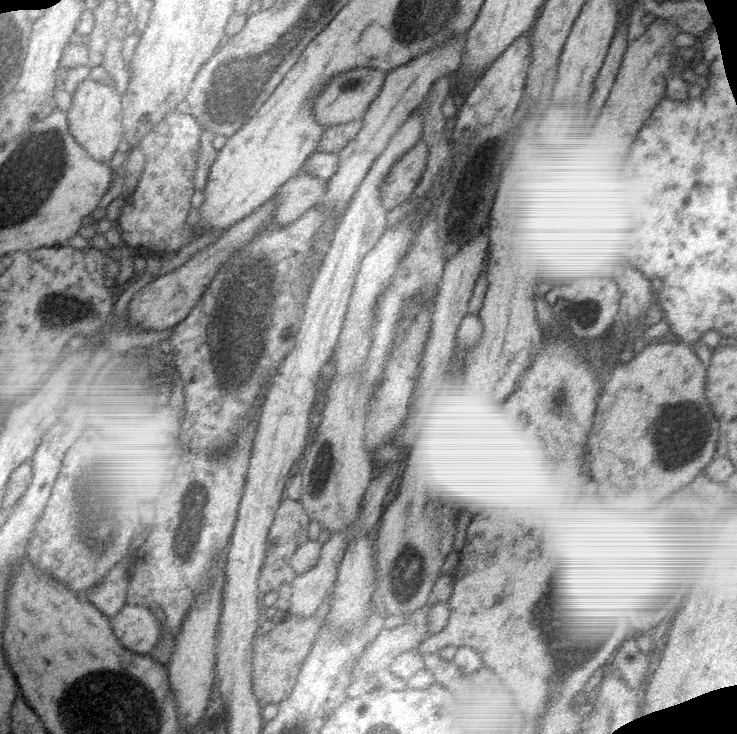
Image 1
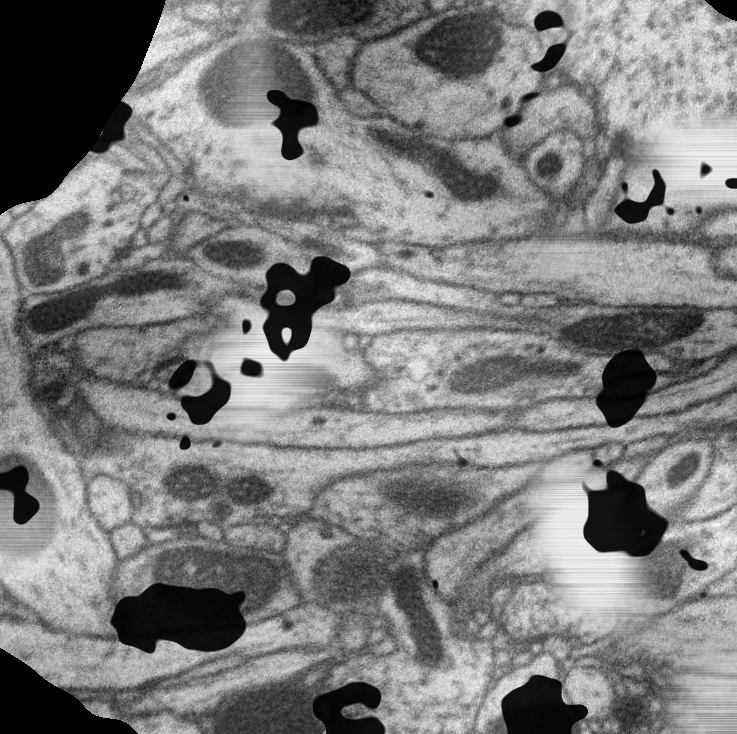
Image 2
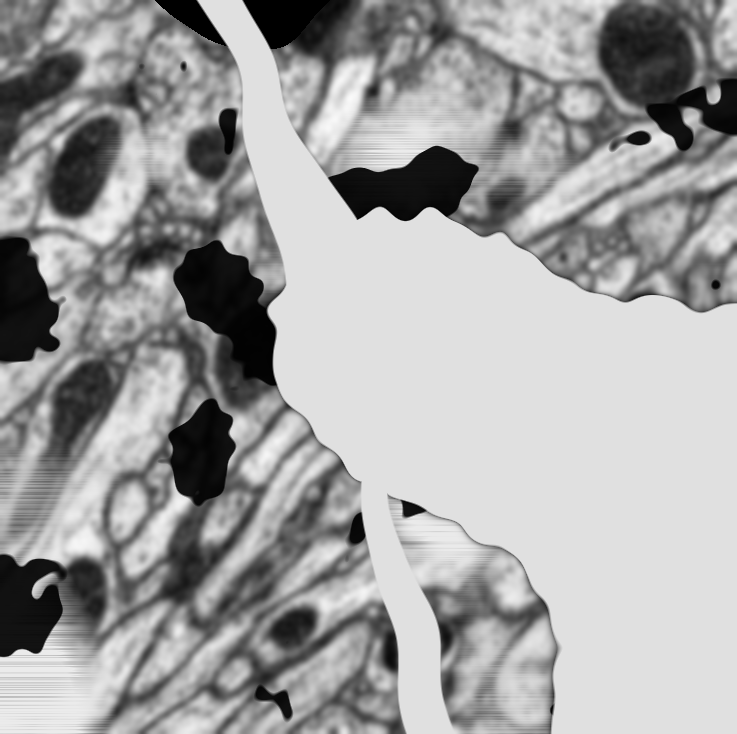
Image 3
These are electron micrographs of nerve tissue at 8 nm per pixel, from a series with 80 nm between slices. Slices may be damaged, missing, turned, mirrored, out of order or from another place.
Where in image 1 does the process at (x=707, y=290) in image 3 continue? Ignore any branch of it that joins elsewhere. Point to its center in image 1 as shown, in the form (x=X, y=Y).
(x=378, y=659)

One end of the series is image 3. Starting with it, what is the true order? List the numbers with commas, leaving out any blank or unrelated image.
3, 1, 2

